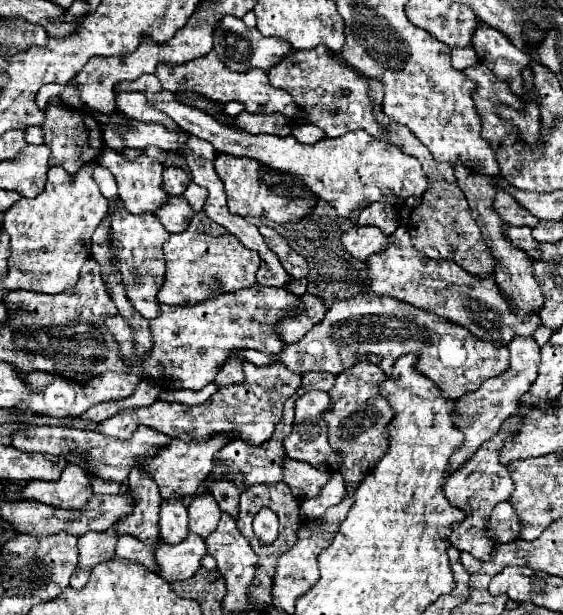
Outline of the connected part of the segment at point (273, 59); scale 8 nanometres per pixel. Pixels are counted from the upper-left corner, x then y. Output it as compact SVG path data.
M223 17L219 21L219 27L213 33L215 45L213 51L221 57L221 61L233 69L233 71L249 71L253 67L269 71L275 63L279 63L289 51L293 51L293 47L277 37L265 37L259 33L259 29L249 29L241 19L237 17Z

